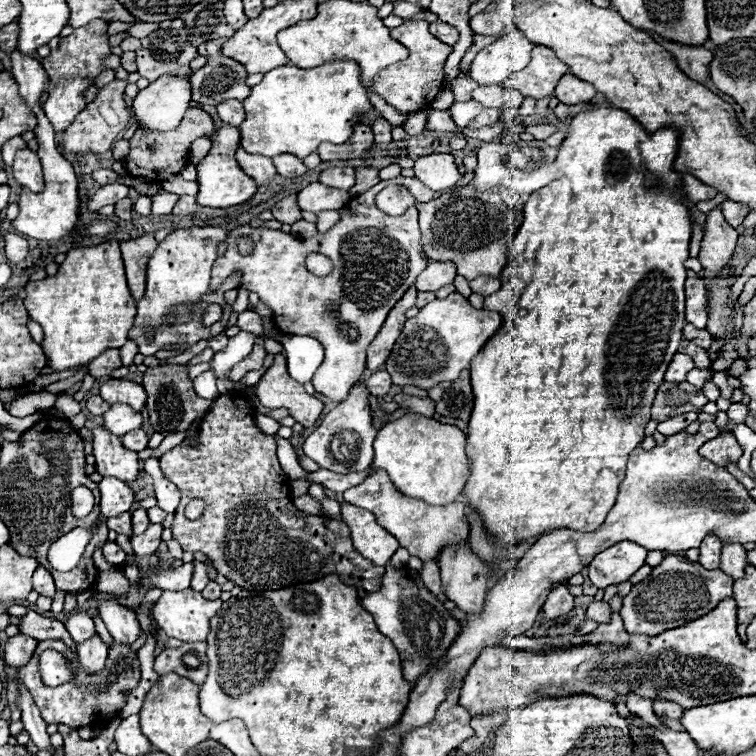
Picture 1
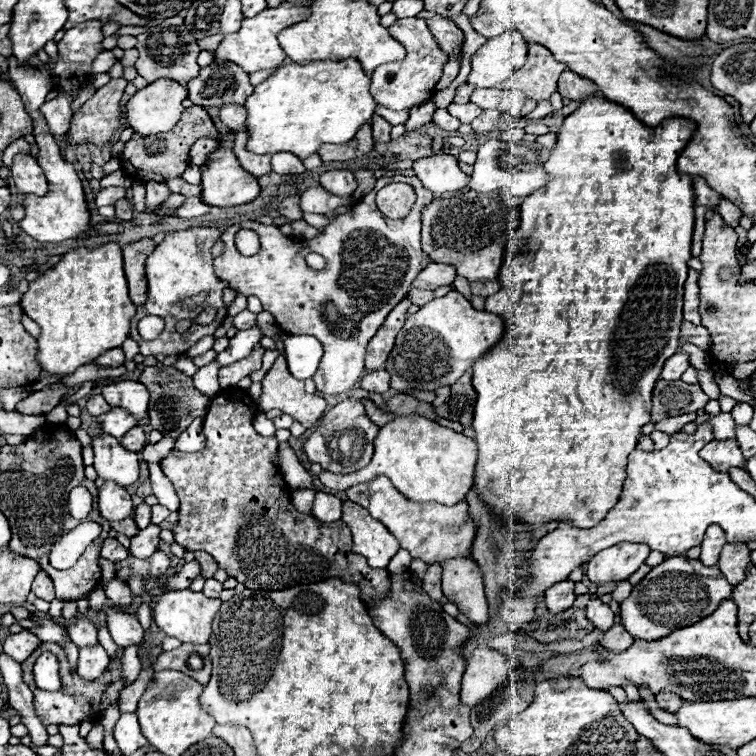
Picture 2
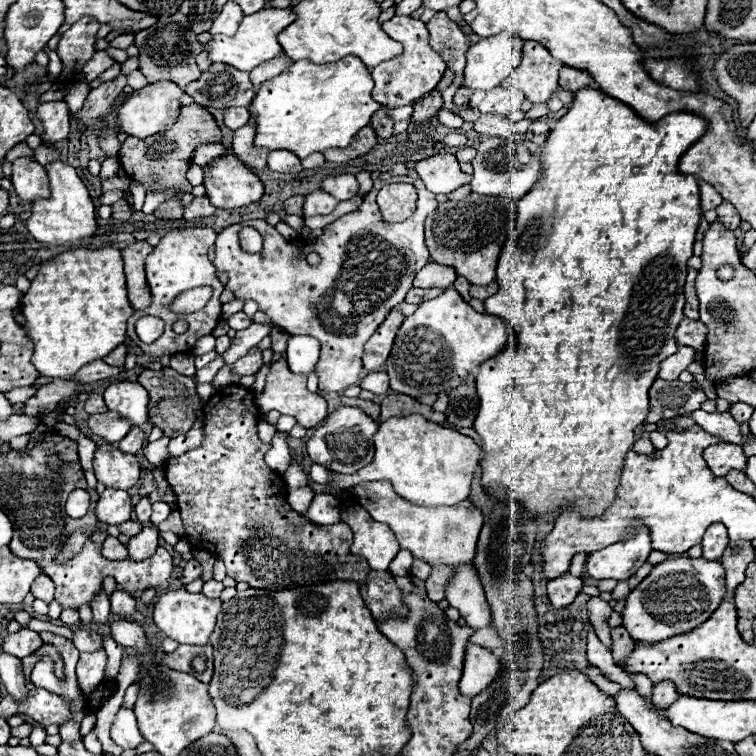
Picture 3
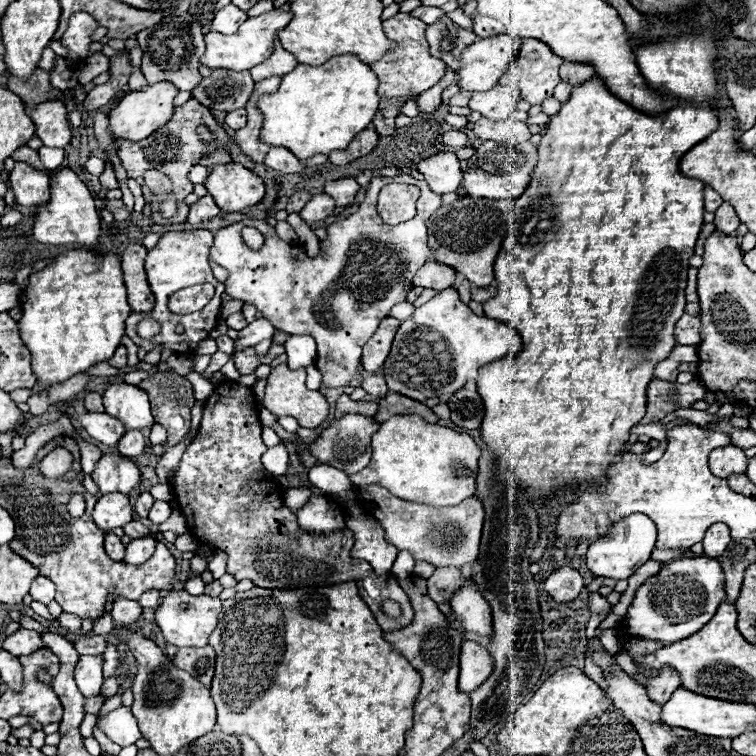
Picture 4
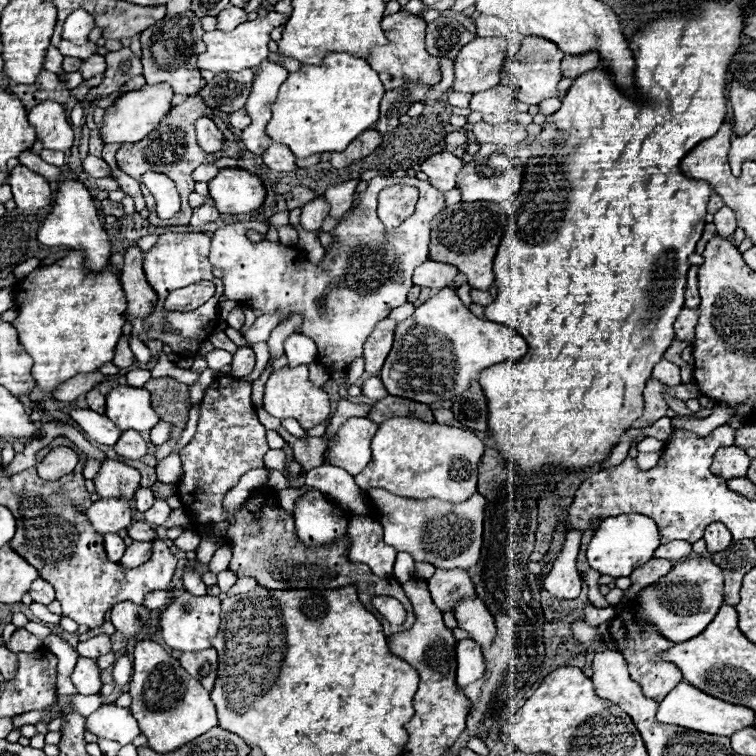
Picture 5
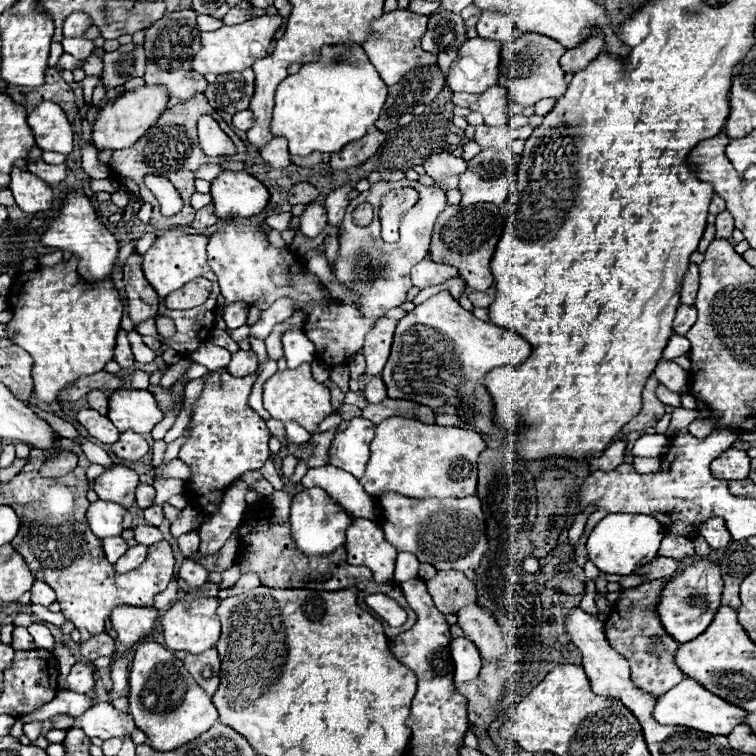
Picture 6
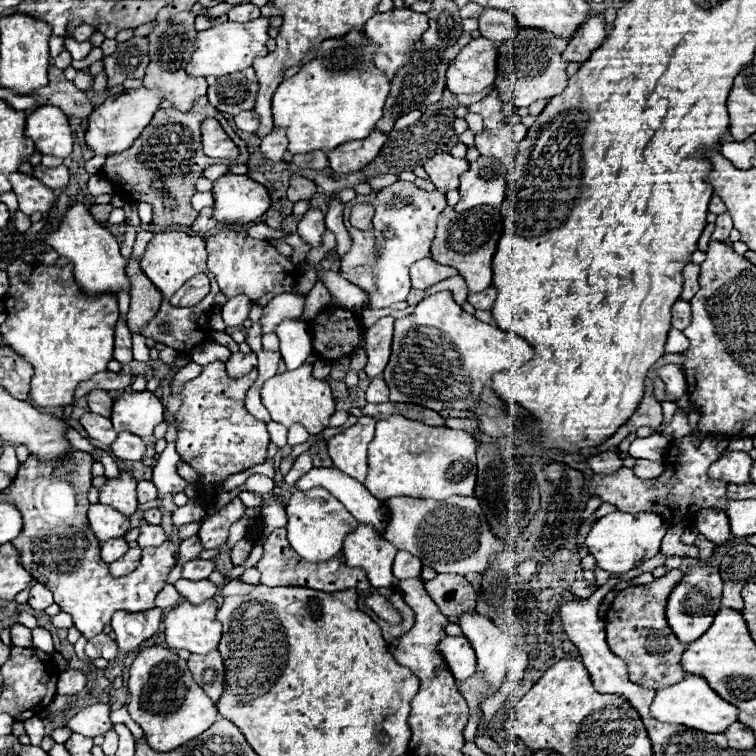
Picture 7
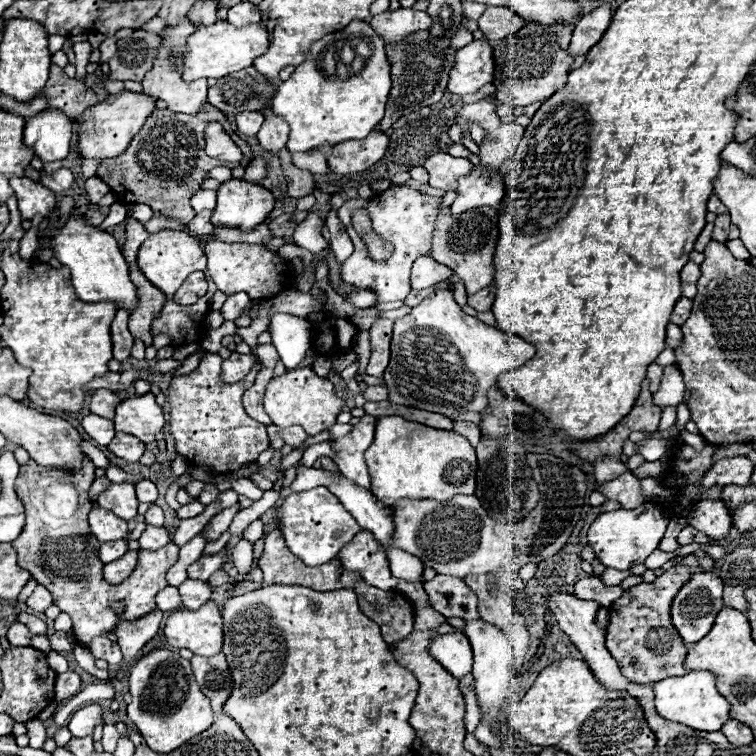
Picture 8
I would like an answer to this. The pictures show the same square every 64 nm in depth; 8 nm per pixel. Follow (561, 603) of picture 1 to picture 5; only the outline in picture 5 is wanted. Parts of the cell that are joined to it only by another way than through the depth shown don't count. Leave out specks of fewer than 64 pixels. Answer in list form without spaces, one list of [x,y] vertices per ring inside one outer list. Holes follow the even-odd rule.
[[[572,530],[566,534],[566,544],[558,560],[554,562],[552,572],[544,580],[544,588],[564,600],[572,600],[580,594],[582,584],[578,584],[578,570],[576,568],[576,556],[580,548],[580,532]]]

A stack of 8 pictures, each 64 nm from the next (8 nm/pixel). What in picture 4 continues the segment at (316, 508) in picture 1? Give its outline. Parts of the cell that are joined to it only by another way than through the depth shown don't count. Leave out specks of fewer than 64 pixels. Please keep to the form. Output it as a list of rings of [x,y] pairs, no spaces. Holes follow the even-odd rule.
[[[300,486],[300,488],[286,488],[286,492],[284,492],[284,504],[290,508],[290,510],[300,510],[306,502],[308,502],[308,498],[312,496],[312,492],[310,492],[310,488],[306,488],[306,486]]]

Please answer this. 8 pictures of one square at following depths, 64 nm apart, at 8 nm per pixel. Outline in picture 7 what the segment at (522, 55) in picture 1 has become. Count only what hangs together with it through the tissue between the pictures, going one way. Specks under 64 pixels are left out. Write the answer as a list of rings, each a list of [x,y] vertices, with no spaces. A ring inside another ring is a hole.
[[[472,38],[446,70],[448,90],[454,94],[478,94],[496,80],[498,48],[492,40]]]

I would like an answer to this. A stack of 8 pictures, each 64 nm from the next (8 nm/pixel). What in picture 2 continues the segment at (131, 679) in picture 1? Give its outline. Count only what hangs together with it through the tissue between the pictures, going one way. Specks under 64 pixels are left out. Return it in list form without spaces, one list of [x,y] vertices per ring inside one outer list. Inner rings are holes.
[[[42,642],[42,644],[32,652],[32,656],[22,664],[24,682],[26,682],[26,684],[32,688],[32,692],[34,692],[34,708],[36,708],[40,720],[42,720],[46,726],[48,726],[48,724],[82,724],[84,720],[98,722],[98,720],[102,718],[100,712],[108,710],[114,702],[118,702],[118,694],[120,694],[120,690],[126,686],[126,682],[124,682],[122,676],[120,676],[120,674],[122,674],[122,662],[120,662],[122,654],[124,654],[124,648],[120,648],[120,650],[116,652],[116,658],[110,660],[110,666],[106,668],[106,674],[112,676],[112,678],[98,678],[98,680],[90,680],[90,682],[88,682],[88,680],[82,680],[78,674],[70,674],[70,670],[68,670],[68,656],[66,656],[66,652],[64,652],[64,648],[62,648],[60,644]],[[46,650],[54,652],[54,654],[58,656],[58,660],[60,660],[60,676],[64,676],[64,684],[62,684],[62,688],[60,688],[58,692],[40,690],[40,688],[36,686],[36,680],[34,680],[34,674],[32,674],[32,666],[34,666],[34,662],[36,662],[36,658],[38,658],[42,652],[46,652]]]

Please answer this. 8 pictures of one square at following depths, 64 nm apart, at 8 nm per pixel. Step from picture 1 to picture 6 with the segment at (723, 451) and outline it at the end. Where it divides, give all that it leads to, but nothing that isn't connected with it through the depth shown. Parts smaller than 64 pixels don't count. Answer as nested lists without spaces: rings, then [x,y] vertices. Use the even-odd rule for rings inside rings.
[[[728,448],[712,462],[712,474],[720,480],[744,480],[748,478],[750,458],[746,450]]]

